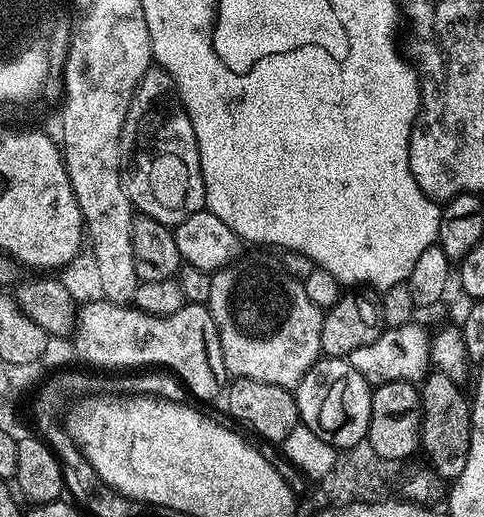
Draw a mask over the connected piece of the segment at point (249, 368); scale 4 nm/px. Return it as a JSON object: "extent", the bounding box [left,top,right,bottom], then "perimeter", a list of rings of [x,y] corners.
{"extent":[208,260,323,390],"perimeter":[[[250,260],[244,261],[243,264],[238,263],[231,262],[209,277],[208,307],[220,334],[226,371],[234,378],[268,382],[272,386],[293,390],[304,378],[306,371],[323,355],[320,342],[323,309],[317,308],[312,298],[308,298],[302,280],[281,267],[253,264]]]}

